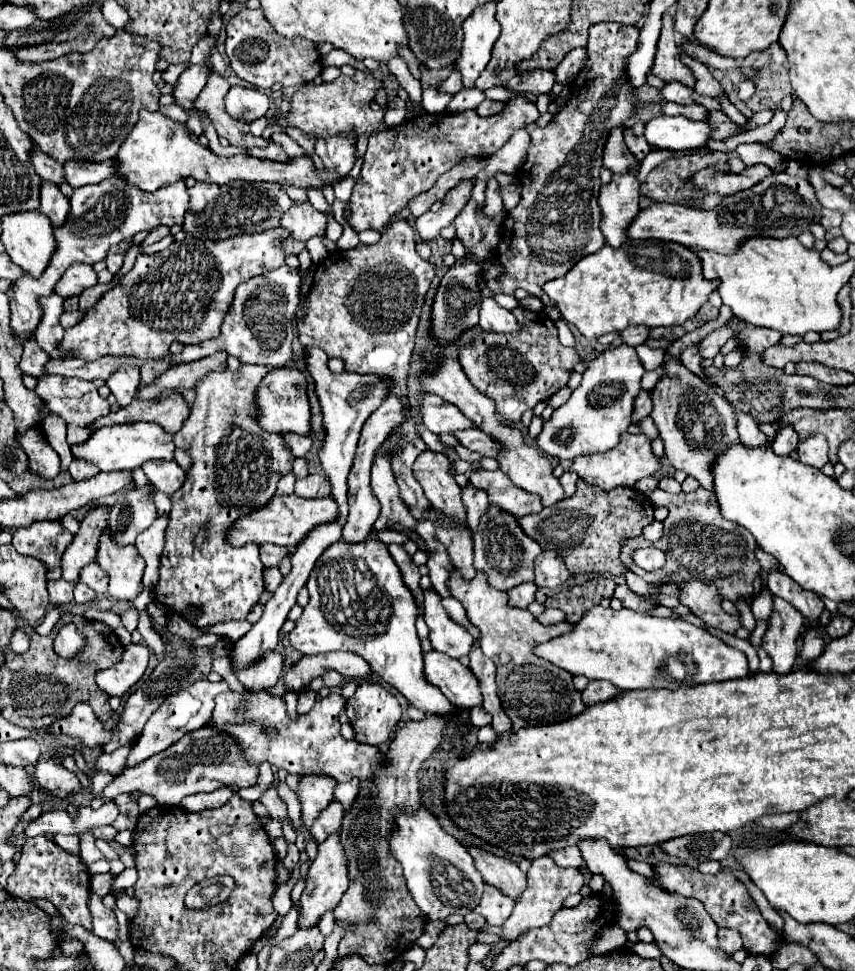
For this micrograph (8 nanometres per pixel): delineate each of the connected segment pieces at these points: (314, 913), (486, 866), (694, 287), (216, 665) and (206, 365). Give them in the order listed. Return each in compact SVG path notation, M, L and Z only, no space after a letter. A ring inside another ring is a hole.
M333 833L333 837L327 837L323 843L319 843L317 849L317 859L309 867L305 891L301 895L301 917L297 921L299 927L315 927L327 909L339 905L341 895L349 887L349 859L345 857L345 849L341 845L341 833Z
M465 845L469 855L475 861L475 869L483 875L485 883L501 889L505 895L517 899L525 887L527 887L527 877L525 873L517 867L517 863L513 863L511 859L503 859L497 857L481 847L475 845Z
M645 239L645 241L629 241L619 249L611 249L609 245L601 247L597 253L583 257L567 275L553 279L543 285L543 291L557 303L563 319L575 325L581 335L587 339L597 339L611 331L621 331L629 325L645 325L645 327L671 327L683 325L687 319L695 317L701 305L709 301L709 295L717 291L721 281L705 279L701 273L701 259L697 251L669 241Z
M228 656L215 659L213 661L212 670L217 672L231 687L231 691L245 691L243 685L237 681L237 677L233 675L230 667L230 659Z
M217 351L199 361L173 365L159 377L159 381L151 385L141 385L137 399L155 399L161 391L179 391L181 387L195 387L197 381L201 381L201 377L205 377L207 373L227 369L227 357L229 355L225 351Z

